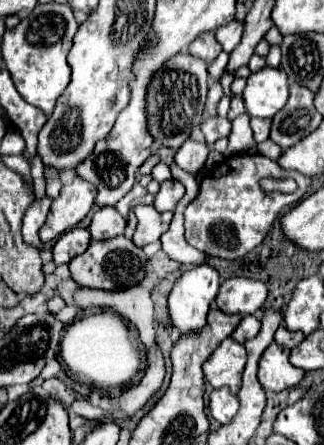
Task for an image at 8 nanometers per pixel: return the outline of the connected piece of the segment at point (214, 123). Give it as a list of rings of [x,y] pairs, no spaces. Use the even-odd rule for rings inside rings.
[[[209,117],[209,119],[203,121],[201,131],[203,131],[203,135],[205,135],[207,145],[213,145],[217,139],[229,135],[229,131],[231,131],[231,121],[229,121],[229,119],[223,119],[223,117]]]

